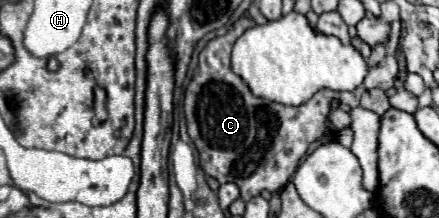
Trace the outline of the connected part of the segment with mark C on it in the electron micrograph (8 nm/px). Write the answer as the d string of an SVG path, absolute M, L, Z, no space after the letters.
M240 18L224 36L206 44L200 52L198 74L184 94L188 136L198 148L202 170L220 184L236 184L244 202L262 190L278 192L290 182L308 146L324 134L330 104L338 96L334 90L324 88L302 106L284 106L254 96L244 80L230 70L232 44L252 24L250 18Z

